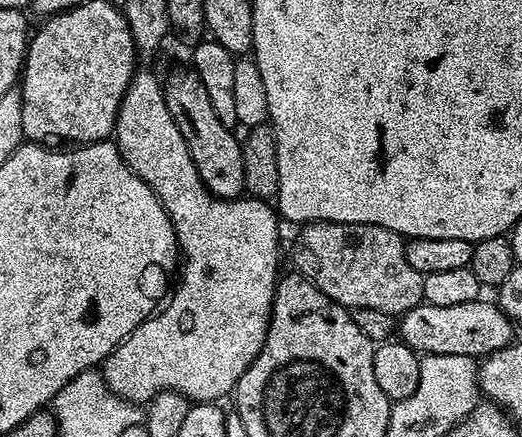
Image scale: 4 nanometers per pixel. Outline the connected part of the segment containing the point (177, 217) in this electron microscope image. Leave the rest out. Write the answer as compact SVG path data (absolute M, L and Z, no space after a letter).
M144 69L138 70L136 74L133 76L133 80L129 83L129 88L127 89L127 93L123 97L123 101L119 105L119 113L117 114L117 129L115 132L115 142L117 144L117 148L119 149L119 153L123 157L123 161L126 163L128 167L130 167L135 174L146 185L149 186L151 190L155 193L155 197L160 201L163 205L163 209L167 213L167 217L171 221L171 225L173 226L173 232L175 233L175 237L177 238L177 245L179 248L179 255L180 258L183 260L183 266L180 268L179 271L179 279L181 275L181 284L176 287L175 290L172 292L171 298L158 310L156 313L149 316L149 318L144 319L142 323L139 324L131 334L129 334L121 343L117 346L116 349L112 351L111 354L105 359L103 364L103 374L105 376L105 380L107 381L107 385L111 390L116 393L119 397L123 397L127 401L131 401L132 403L140 403L142 405L148 404L152 399L155 398L156 395L160 391L175 391L179 395L185 396L186 399L190 401L196 401L199 403L211 403L214 401L221 401L221 398L224 397L225 394L232 392L234 388L237 386L237 382L239 381L239 377L243 377L243 373L247 368L251 365L251 361L255 361L255 357L261 352L263 349L263 345L265 344L265 338L267 337L267 329L269 328L269 318L271 317L271 313L273 312L273 294L275 293L275 289L277 288L277 280L279 278L279 270L277 271L277 223L279 224L279 215L276 210L266 200L263 199L255 199L252 197L238 197L235 199L220 199L219 197L215 197L211 192L209 192L206 187L203 185L203 181L199 177L199 169L195 169L195 161L191 161L191 153L187 153L187 141L183 141L183 133L179 133L179 125L175 125L175 121L171 117L171 109L167 109L167 101L165 100L165 88L163 86L162 80L160 78L156 79L155 76L152 75L149 71L144 71Z

